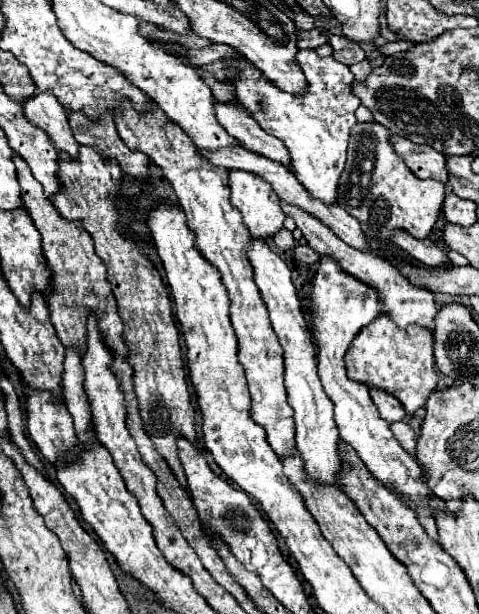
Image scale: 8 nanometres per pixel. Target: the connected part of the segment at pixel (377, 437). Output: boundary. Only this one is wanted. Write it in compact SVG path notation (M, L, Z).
M321 256L319 260L319 270L313 276L311 288L313 292L309 298L309 312L313 320L313 336L319 346L319 378L323 382L325 394L335 404L335 424L339 428L341 440L345 440L357 450L359 458L365 462L369 472L383 486L395 490L401 496L407 496L409 506L413 510L427 506L433 514L445 512L443 500L435 498L427 484L423 484L421 468L415 462L415 458L395 440L389 424L375 410L375 404L369 396L369 388L365 384L349 380L345 372L345 354L353 338L359 334L363 326L367 326L367 322L375 320L379 314L379 300L375 298L375 292L369 286L355 282L351 274L343 274L343 270L339 270L339 264L333 258L325 256Z

